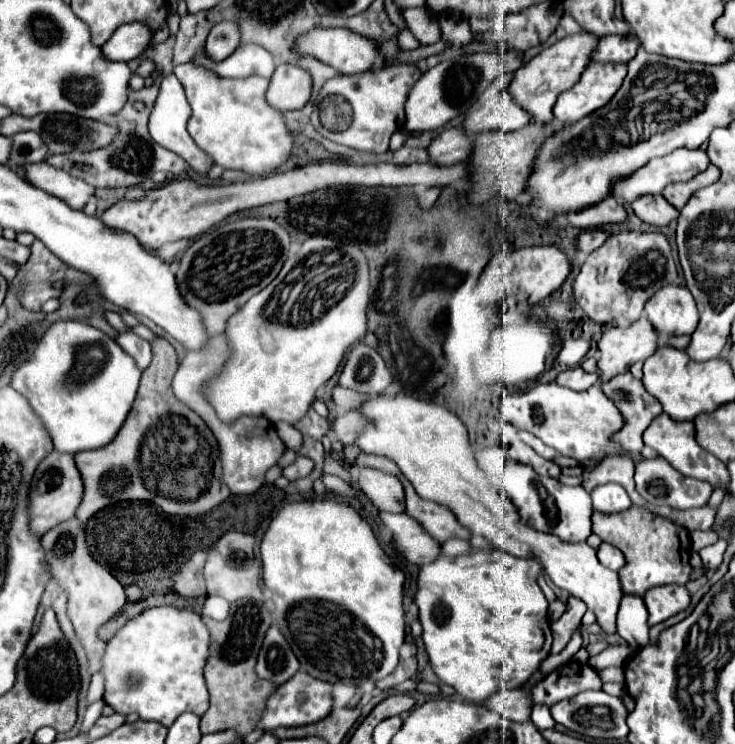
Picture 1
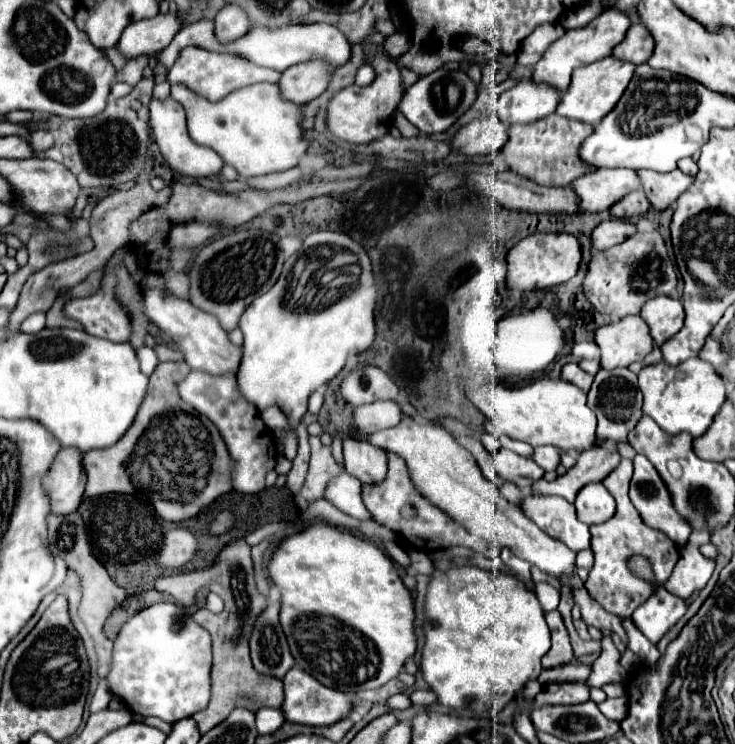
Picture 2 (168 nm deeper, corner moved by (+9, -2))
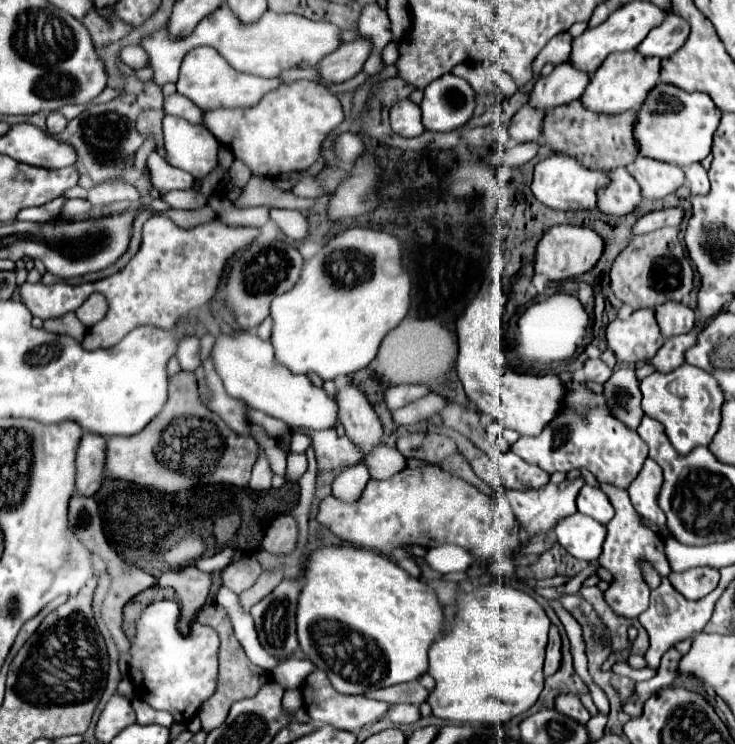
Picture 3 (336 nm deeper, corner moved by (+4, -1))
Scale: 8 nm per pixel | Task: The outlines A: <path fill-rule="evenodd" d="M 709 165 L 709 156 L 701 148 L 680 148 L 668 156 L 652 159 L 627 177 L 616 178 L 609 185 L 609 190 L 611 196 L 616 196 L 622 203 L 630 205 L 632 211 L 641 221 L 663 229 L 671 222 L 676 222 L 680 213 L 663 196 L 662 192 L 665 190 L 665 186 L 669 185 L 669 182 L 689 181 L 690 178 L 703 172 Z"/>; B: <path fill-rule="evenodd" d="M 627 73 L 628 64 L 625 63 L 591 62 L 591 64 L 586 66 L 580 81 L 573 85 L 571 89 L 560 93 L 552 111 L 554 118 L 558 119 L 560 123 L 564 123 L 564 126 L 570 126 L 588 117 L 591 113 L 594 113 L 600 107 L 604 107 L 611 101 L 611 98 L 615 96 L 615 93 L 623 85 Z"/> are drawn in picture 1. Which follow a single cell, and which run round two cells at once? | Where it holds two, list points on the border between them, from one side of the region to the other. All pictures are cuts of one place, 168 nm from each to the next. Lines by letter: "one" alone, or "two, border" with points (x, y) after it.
A: two, border (661, 194), (643, 194), (629, 204)
B: one

